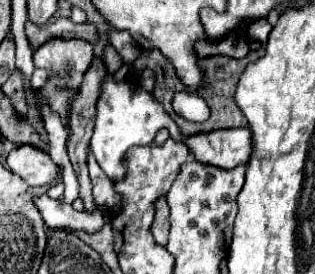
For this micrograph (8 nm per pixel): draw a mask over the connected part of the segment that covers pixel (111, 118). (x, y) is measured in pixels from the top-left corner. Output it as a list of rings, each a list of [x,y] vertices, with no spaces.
[[[112,73],[104,77],[104,83],[100,87],[100,97],[96,103],[96,123],[90,149],[98,165],[104,169],[108,177],[112,177],[112,181],[118,181],[124,175],[124,163],[122,163],[124,153],[132,145],[150,145],[162,127],[169,130],[170,136],[175,141],[182,142],[183,137],[176,123],[168,117],[162,103],[156,101],[152,93],[148,93],[142,87],[136,75],[128,75],[122,81],[116,81]]]

